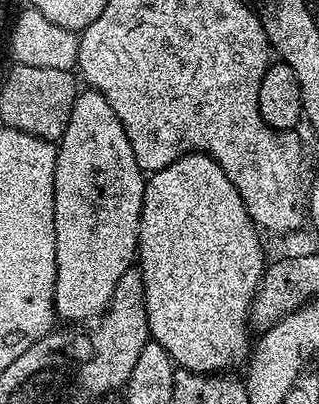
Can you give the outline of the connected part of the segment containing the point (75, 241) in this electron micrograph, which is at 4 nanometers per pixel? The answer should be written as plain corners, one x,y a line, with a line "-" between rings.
82,89
75,100
75,108
71,108
71,120
67,124
67,132
56,143
57,159
55,160
55,296
53,308
58,319
66,318
69,322
81,322
84,318
96,319
105,313
111,292
115,292
115,284
123,272
134,265
137,258
137,241
139,240
139,220
143,208
143,192
145,191
146,175
135,160
135,152
131,152
131,140
127,140
127,132
123,124
115,117
115,108
107,104
107,100
97,90

